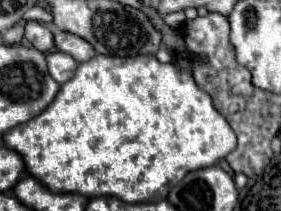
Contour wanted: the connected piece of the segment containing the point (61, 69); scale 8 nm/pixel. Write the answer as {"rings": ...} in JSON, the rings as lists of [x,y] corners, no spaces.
{"rings":[[[66,52],[48,54],[46,60],[48,60],[48,70],[50,70],[52,78],[60,84],[70,80],[70,76],[74,74],[74,68],[78,68],[78,62],[72,56],[66,56]]]}

